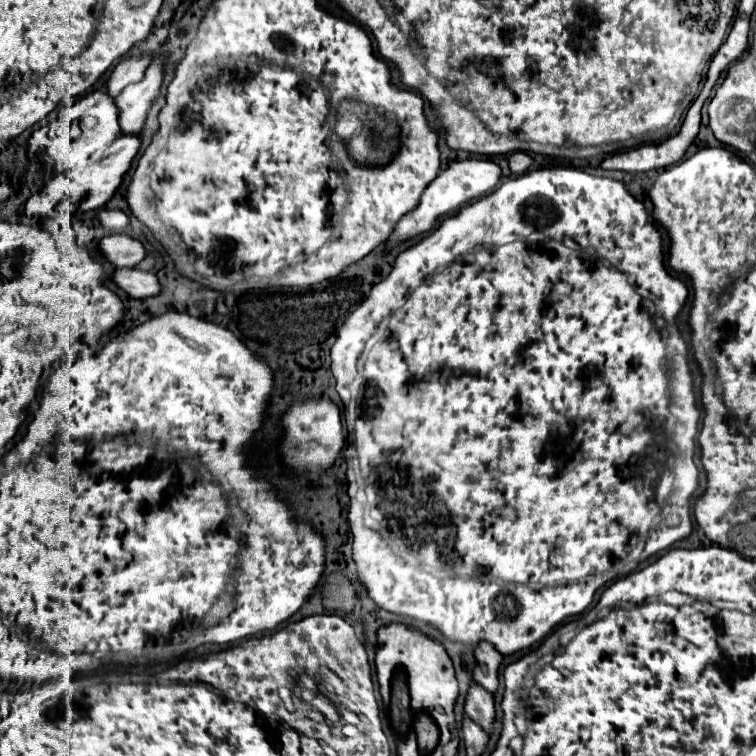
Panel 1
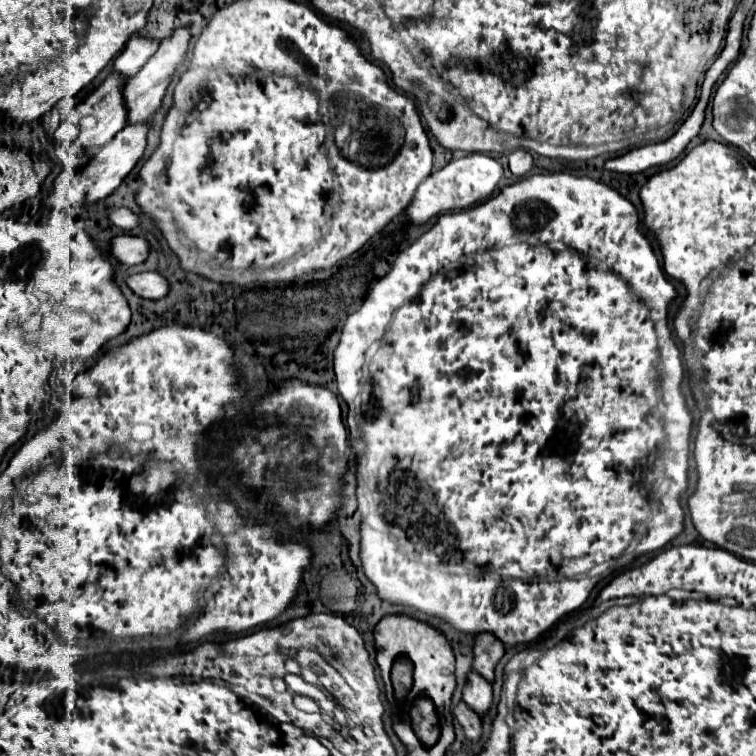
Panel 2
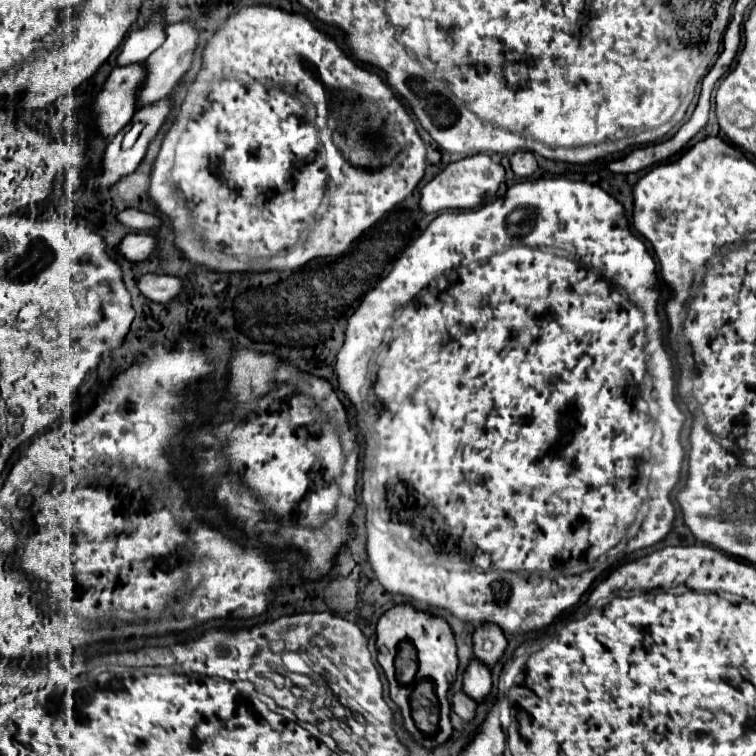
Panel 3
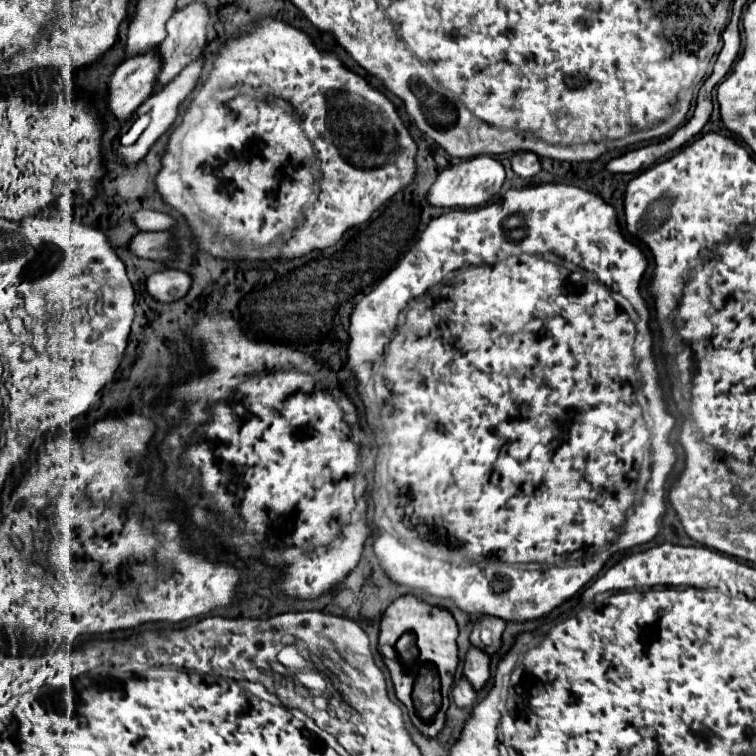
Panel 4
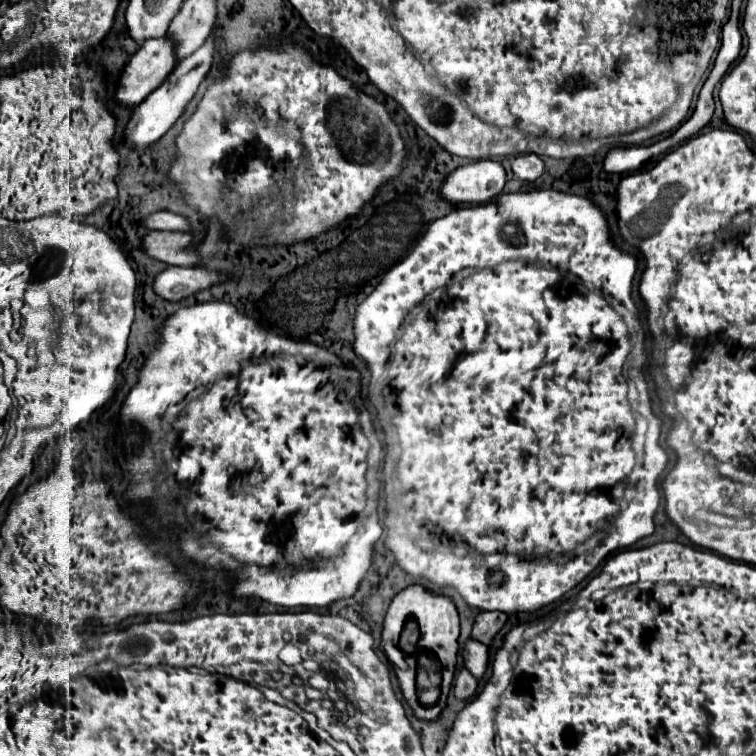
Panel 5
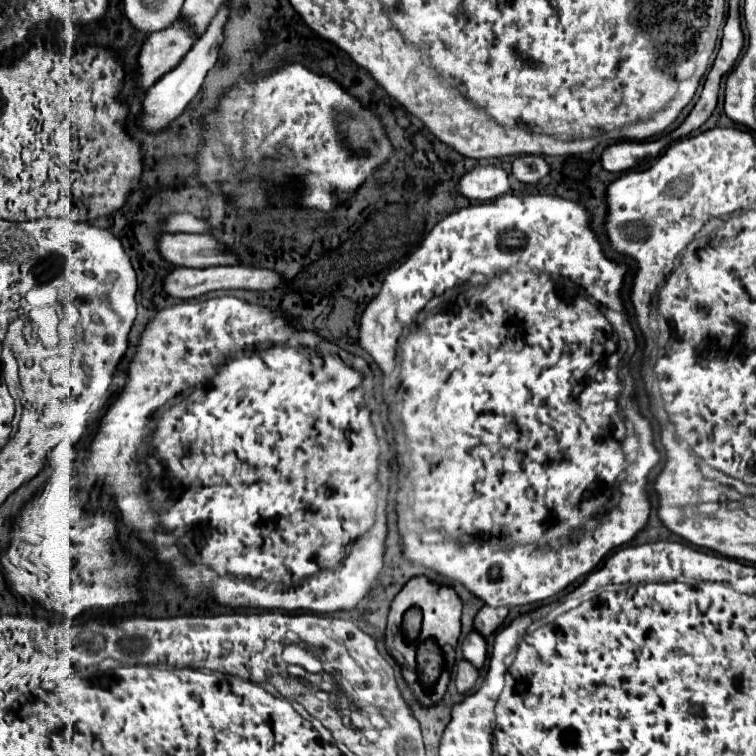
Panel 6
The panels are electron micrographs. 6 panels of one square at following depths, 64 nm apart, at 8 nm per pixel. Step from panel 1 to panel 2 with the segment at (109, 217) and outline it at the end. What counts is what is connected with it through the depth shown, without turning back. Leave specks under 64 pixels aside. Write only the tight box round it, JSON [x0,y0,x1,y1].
[110,208,140,230]

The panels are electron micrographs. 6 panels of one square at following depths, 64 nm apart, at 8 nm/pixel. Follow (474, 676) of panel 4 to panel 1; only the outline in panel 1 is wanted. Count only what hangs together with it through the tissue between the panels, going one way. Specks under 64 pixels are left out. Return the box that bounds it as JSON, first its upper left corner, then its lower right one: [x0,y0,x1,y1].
[466,682,494,732]

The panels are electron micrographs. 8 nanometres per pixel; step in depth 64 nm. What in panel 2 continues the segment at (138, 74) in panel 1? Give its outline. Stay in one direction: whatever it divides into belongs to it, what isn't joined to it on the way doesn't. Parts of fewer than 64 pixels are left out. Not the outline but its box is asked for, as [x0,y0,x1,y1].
[114,36,160,78]

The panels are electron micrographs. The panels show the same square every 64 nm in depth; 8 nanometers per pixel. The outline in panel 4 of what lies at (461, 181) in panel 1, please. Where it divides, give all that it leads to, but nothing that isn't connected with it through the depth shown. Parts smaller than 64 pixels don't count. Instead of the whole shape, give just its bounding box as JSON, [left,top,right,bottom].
[428,156,504,208]

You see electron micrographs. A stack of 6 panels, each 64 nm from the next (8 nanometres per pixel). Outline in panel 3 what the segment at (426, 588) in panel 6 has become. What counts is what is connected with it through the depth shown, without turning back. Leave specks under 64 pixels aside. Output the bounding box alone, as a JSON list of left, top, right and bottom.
[376,602,458,746]

